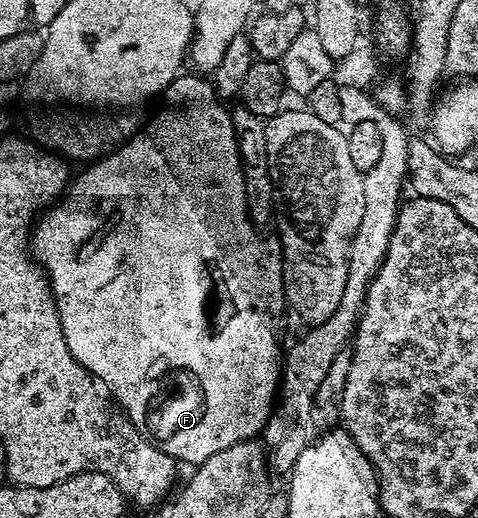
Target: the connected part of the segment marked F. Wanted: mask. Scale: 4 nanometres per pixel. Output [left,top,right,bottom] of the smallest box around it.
[31,75,287,467]

